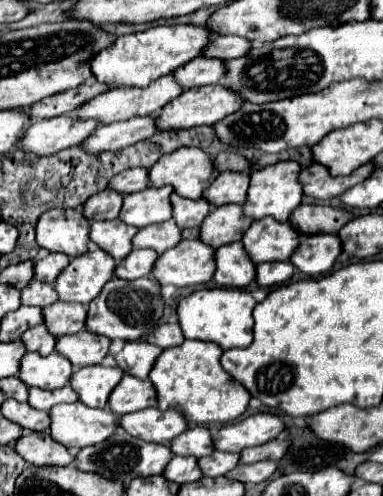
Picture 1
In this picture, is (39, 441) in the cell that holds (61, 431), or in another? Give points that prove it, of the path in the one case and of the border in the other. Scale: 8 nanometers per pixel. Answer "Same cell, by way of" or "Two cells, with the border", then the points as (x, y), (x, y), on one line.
Two cells, with the border (49, 431), (49, 435), (52, 435), (52, 438), (56, 440), (57, 443), (63, 444), (66, 448), (68, 448), (68, 450), (75, 452)

